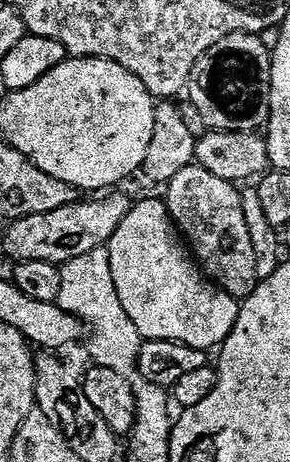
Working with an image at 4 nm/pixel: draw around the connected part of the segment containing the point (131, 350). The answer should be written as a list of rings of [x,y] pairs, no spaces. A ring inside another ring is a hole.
[[[109,249],[93,250],[88,256],[65,263],[61,267],[60,296],[57,306],[66,314],[84,323],[89,331],[90,343],[86,350],[95,367],[103,370],[115,370],[118,374],[129,375],[137,371],[138,353],[144,341],[142,333],[132,324],[120,296],[116,296],[116,280],[112,280],[112,264]]]

